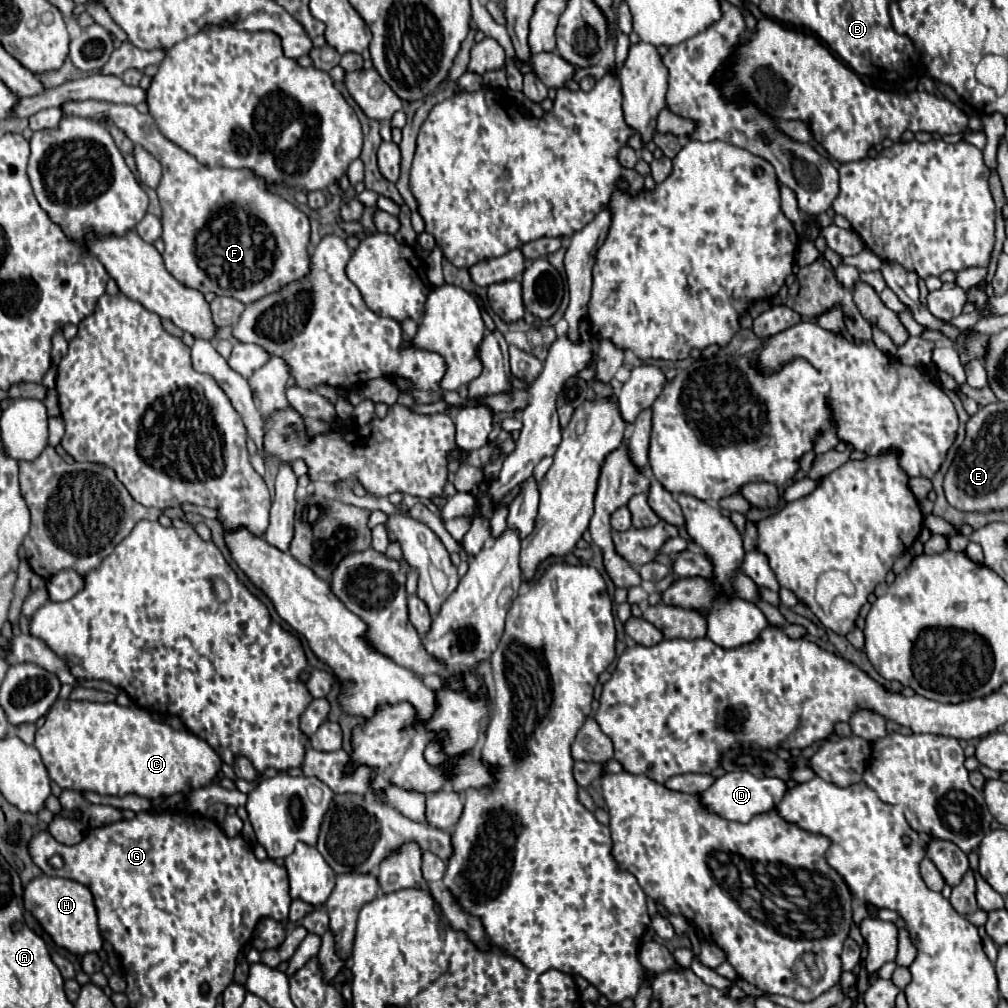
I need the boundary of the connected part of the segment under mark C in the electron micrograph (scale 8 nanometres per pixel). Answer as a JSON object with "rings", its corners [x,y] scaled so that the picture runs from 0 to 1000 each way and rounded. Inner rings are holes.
{"rings":[[[57,693],[47,707],[47,715],[35,729],[35,741],[49,765],[49,771],[63,783],[94,785],[98,789],[124,791],[128,787],[158,793],[174,787],[191,785],[209,779],[219,763],[217,749],[195,729],[186,723],[172,725],[168,719],[152,715],[150,709],[138,701],[120,701],[116,697],[90,697]]]}

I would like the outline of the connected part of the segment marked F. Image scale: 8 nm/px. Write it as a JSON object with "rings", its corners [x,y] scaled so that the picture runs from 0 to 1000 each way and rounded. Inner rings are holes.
{"rings":[[[64,100],[61,104],[63,114],[84,116],[104,124],[118,126],[132,142],[138,142],[146,152],[150,152],[162,166],[162,178],[156,188],[158,201],[162,207],[162,239],[164,239],[164,265],[166,269],[176,275],[186,285],[197,287],[199,291],[213,291],[237,297],[239,301],[247,303],[257,299],[259,295],[281,287],[283,283],[297,279],[307,271],[309,255],[305,249],[307,243],[307,217],[295,205],[265,189],[265,186],[257,184],[257,178],[247,168],[221,168],[211,166],[205,168],[191,154],[182,150],[178,144],[162,136],[146,112],[138,112],[132,104],[114,104],[104,100]]]}

